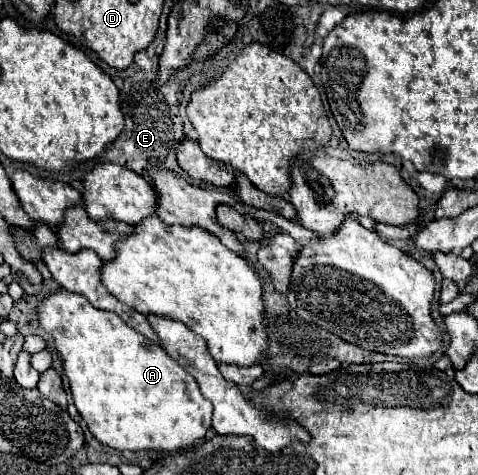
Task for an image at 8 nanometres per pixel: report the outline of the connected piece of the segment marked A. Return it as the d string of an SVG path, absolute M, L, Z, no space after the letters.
M58 288L38 302L36 316L40 328L54 338L56 352L62 358L64 372L70 380L72 400L82 420L102 444L132 452L174 452L188 448L206 436L212 418L212 404L200 394L194 378L158 344L152 344L138 332L132 332L132 328L126 326L114 312L98 310L84 296Z

